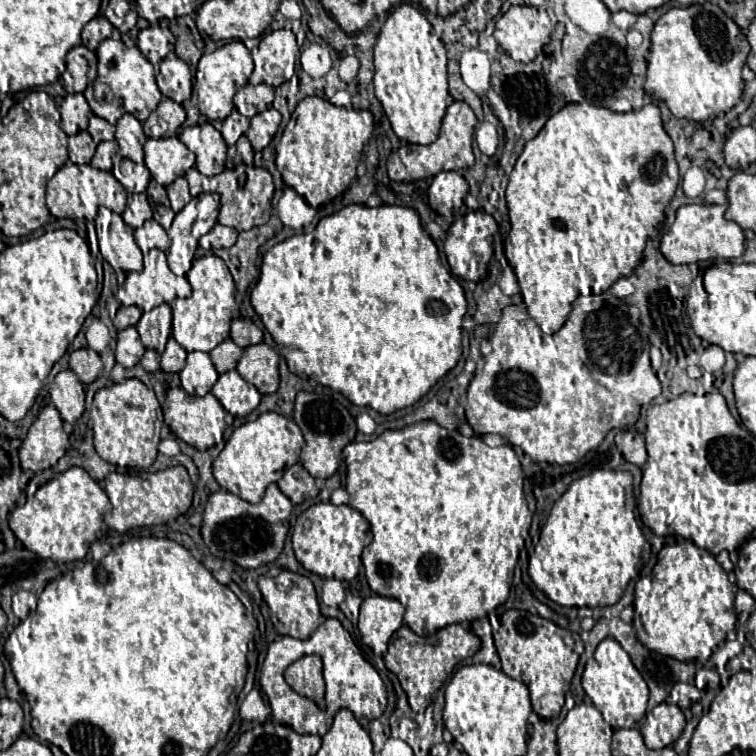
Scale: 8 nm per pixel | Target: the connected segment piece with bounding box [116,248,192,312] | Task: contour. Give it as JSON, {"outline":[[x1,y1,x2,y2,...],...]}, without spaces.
{"outline":[[154,248,152,252,146,254,146,260,144,260,144,270,140,272,128,272,126,276,126,282,118,288,116,292,116,300,122,304,122,306,138,306,142,312,148,312,160,304,170,304,172,300,177,297,185,298,189,297,192,293,192,288,185,276,176,276,170,268,168,268,168,262,166,262,166,256,162,250]]}

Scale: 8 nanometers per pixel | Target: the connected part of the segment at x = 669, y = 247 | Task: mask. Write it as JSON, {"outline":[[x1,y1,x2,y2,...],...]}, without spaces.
{"outline":[[690,204,680,206,676,212,676,222,664,234,660,252,672,264,692,264,708,258,738,258,744,254,744,230,736,222,724,220,726,206,704,206]]}

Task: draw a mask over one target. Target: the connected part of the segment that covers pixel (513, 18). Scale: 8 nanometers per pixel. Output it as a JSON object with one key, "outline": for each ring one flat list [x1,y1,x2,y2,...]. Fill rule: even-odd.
{"outline":[[510,6,496,22,494,38,520,62,532,62,550,40,550,18,544,8]]}

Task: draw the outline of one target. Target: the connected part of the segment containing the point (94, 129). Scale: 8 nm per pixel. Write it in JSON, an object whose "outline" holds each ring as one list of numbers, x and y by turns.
{"outline":[[90,116,88,132,90,132,90,136,92,136,96,142,114,140,114,126,108,124,104,118,98,118,98,116]]}

